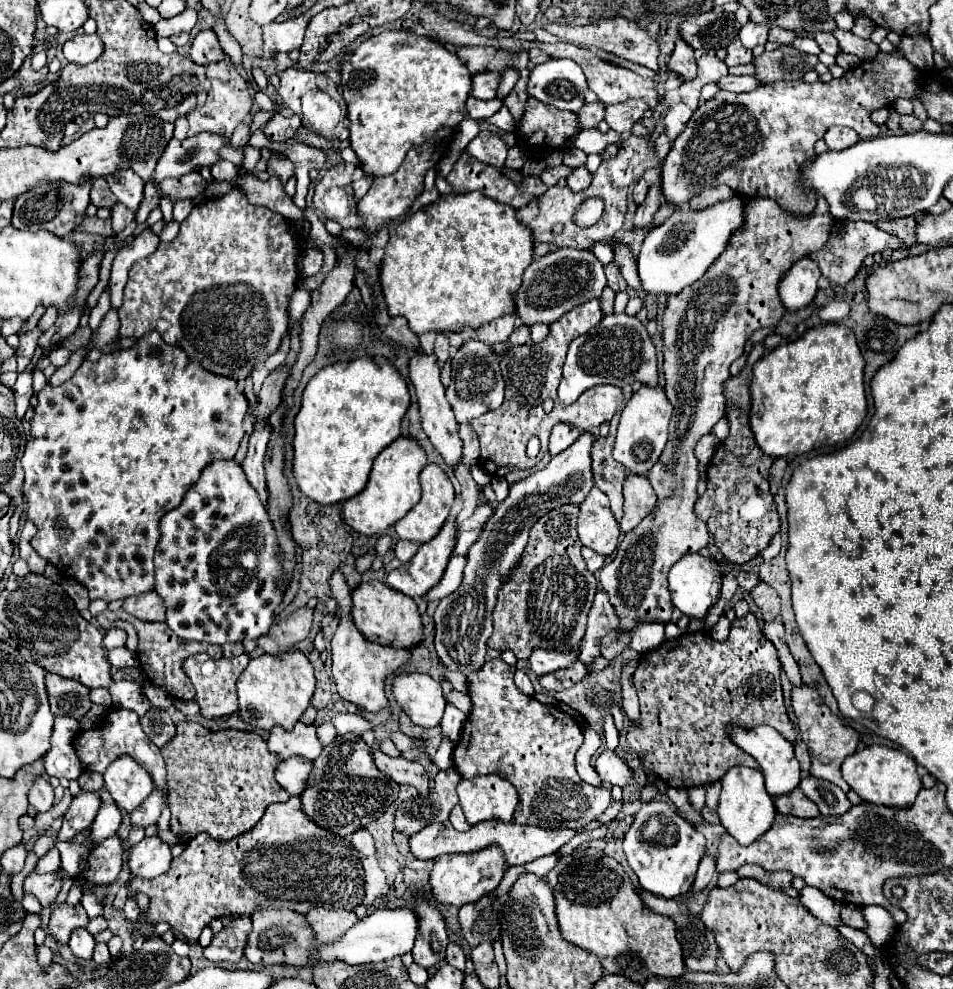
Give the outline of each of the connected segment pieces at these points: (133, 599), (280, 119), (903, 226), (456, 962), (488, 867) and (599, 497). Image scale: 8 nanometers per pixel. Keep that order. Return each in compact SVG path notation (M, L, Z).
M156 592L130 596L130 598L124 600L122 608L128 614L132 614L138 620L144 620L144 622L164 622L164 616L166 616L164 600Z
M275 112L263 132L272 141L286 142L295 135L300 126L301 120L297 115L285 118L279 112Z
M910 216L910 218L898 218L898 220L888 220L888 222L878 222L876 224L878 228L882 228L884 232L892 234L892 236L898 236L904 244L916 244L916 238L914 238L914 226L916 226L916 220Z
M450 942L448 948L446 948L446 962L452 964L452 966L456 966L458 970L464 970L464 964L466 964L464 950L460 946L456 946L456 944Z
M488 846L488 848L472 852L472 854L446 854L446 856L436 858L434 868L430 872L432 896L440 904L450 904L450 906L462 908L464 904L476 902L482 896L490 894L500 884L504 872L506 872L504 852L500 852L498 846Z
M592 488L580 504L580 518L576 524L582 546L596 550L602 556L610 556L618 546L620 526L610 512L610 502L600 488Z

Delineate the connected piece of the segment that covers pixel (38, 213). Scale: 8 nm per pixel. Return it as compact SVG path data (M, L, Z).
M48 182L48 184L36 186L16 198L12 226L28 228L28 230L48 230L62 238L70 234L84 220L86 208L90 204L90 188L92 188L92 182L84 182L84 186L76 186L70 182Z

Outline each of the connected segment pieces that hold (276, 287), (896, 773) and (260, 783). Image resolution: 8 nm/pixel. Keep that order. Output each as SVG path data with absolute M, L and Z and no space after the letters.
M240 190L208 198L204 204L194 206L172 242L160 242L150 256L134 262L130 268L124 304L118 310L120 336L138 340L148 330L156 330L164 342L180 346L202 368L244 380L252 374L254 366L264 364L278 350L288 328L288 302L298 284L296 262L300 248L298 236L292 234L284 216L252 206Z
M860 746L856 754L850 754L842 762L842 778L864 802L872 802L876 806L882 804L908 808L922 790L914 758L902 750L894 750L888 746Z
M178 722L176 736L160 748L168 770L168 800L170 800L170 830L178 836L196 836L200 832L210 834L216 840L230 840L248 832L266 812L266 806L274 802L288 802L290 794L274 780L274 770L280 764L274 754L268 752L266 740L252 732L218 730L212 732L196 722Z

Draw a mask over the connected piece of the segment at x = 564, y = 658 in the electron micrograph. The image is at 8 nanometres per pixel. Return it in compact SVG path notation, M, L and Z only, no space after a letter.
M576 646L576 650L534 650L532 656L530 656L530 668L534 670L534 674L538 676L544 676L548 672L556 672L556 670L562 670L570 664L574 664L578 660L578 652L580 652L580 646Z

